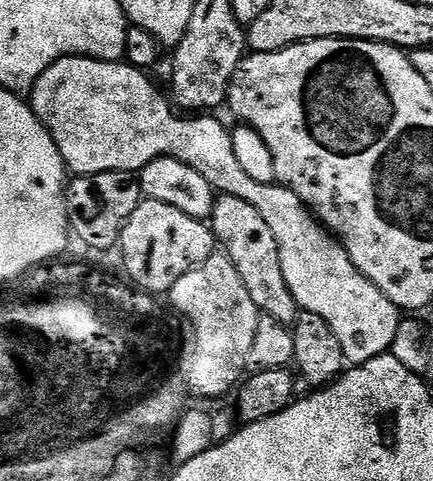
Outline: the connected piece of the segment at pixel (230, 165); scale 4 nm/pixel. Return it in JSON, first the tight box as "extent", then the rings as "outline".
{"extent":[28,55,403,365],"outline":[[[69,55],[53,63],[38,78],[34,90],[29,92],[28,99],[34,108],[36,117],[52,133],[56,141],[56,149],[60,149],[60,157],[64,157],[67,172],[71,176],[95,175],[96,173],[112,173],[113,171],[132,171],[140,173],[157,159],[180,159],[196,170],[212,185],[218,195],[240,197],[240,201],[248,201],[260,217],[264,217],[268,229],[272,229],[272,237],[276,237],[276,245],[280,249],[280,265],[284,269],[284,281],[288,281],[288,289],[298,302],[299,308],[308,313],[316,313],[316,317],[324,317],[328,325],[332,325],[332,333],[340,337],[340,345],[346,354],[346,362],[350,365],[367,363],[376,357],[387,354],[393,348],[398,327],[403,316],[400,308],[348,257],[346,248],[314,218],[314,212],[307,207],[292,189],[283,187],[281,183],[261,183],[252,181],[248,173],[236,161],[236,152],[232,150],[231,128],[225,127],[218,119],[209,119],[206,113],[197,117],[181,119],[179,112],[172,106],[171,100],[158,92],[158,87],[149,79],[147,72],[141,67],[131,67],[129,63],[109,63],[103,59],[88,59],[85,55]]]}

